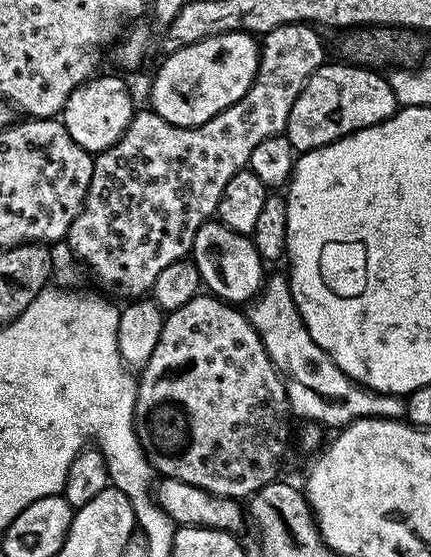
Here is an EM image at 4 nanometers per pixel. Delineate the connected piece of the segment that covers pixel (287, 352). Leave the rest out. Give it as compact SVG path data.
M276 273L267 278L258 296L247 306L248 322L258 331L270 359L284 379L288 407L308 423L317 426L329 425L332 431L339 431L344 426L358 419L381 417L399 421L405 416L406 401L395 393L376 393L373 389L357 385L310 339L310 331L298 311L292 298L292 287L287 276Z

